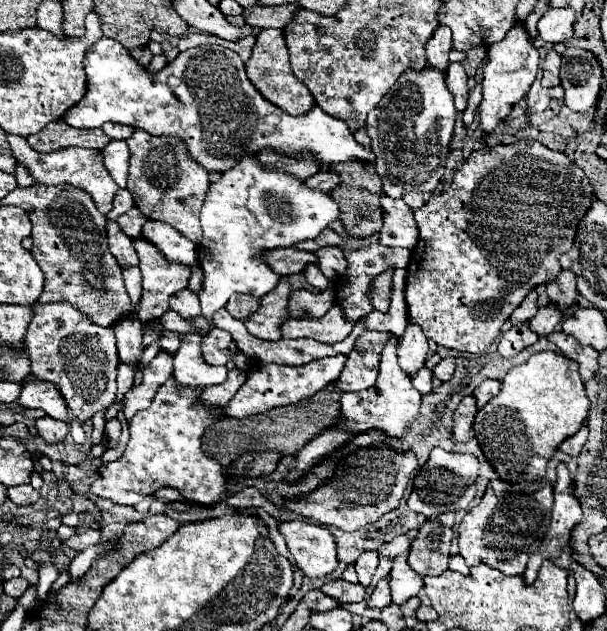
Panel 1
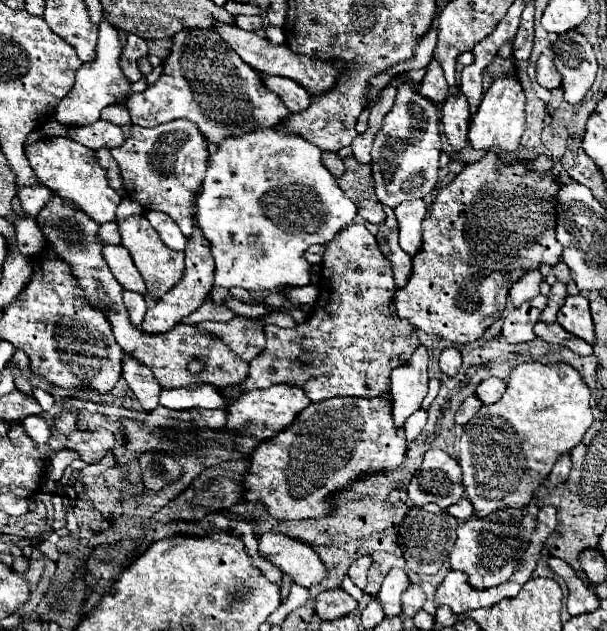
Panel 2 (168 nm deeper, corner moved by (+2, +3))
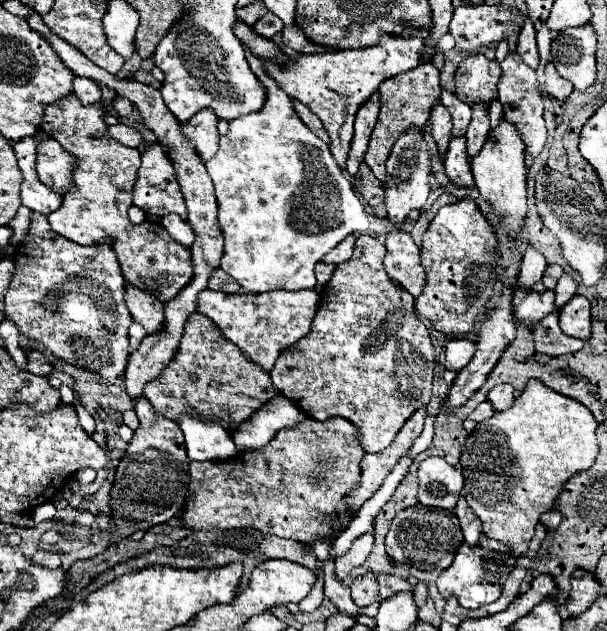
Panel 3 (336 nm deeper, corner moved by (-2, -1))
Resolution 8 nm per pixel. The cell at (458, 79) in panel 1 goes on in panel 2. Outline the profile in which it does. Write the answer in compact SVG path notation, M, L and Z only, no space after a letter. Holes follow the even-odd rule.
M458 88L456 94L448 94L444 104L440 106L444 134L454 150L462 150L468 140L468 122L470 122L470 106L464 92Z

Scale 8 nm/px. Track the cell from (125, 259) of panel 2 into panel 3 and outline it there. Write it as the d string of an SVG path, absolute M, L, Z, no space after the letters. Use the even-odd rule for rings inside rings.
M128 286L128 310L132 318L142 324L146 334L156 334L164 328L164 304L144 290Z

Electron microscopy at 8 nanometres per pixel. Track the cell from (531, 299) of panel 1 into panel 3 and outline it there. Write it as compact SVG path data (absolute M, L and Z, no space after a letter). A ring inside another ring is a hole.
M528 246L528 250L524 252L522 264L520 264L520 276L518 282L524 286L524 290L530 290L530 286L534 282L542 280L542 274L546 270L546 258L532 246Z

